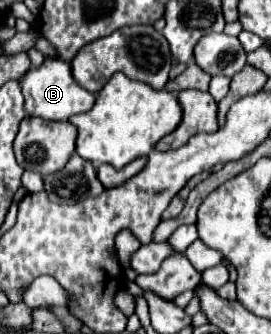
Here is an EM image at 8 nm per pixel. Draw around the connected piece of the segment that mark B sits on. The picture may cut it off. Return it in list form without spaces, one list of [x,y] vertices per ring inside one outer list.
[[[46,58],[40,68],[32,68],[22,78],[22,94],[24,94],[24,108],[28,116],[40,116],[44,120],[68,120],[74,114],[86,112],[94,106],[94,94],[86,92],[82,86],[76,84],[72,76],[72,66],[64,60]]]

